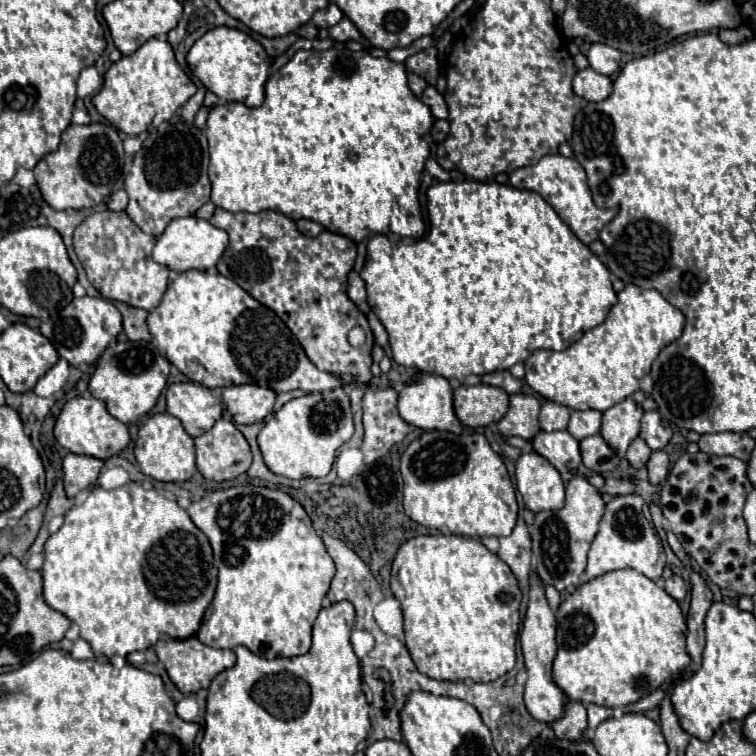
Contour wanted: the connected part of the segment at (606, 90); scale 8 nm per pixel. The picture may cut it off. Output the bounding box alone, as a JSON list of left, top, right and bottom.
[572,67,612,101]

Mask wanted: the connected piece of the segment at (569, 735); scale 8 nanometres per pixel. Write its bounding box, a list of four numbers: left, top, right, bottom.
[552,701,588,739]

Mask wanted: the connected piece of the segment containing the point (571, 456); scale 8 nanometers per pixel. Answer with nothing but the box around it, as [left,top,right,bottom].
[532,431,582,481]

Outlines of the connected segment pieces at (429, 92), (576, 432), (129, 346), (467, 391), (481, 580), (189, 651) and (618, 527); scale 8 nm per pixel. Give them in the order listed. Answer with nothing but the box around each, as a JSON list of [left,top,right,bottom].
[[422,87,448,119],[568,409,602,441],[88,343,170,423],[454,385,508,427],[392,535,522,681],[154,637,236,695],[588,495,666,581]]

